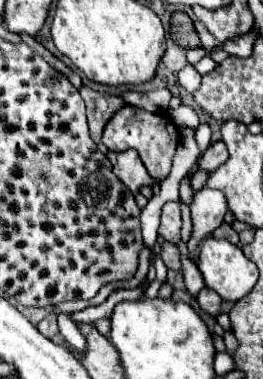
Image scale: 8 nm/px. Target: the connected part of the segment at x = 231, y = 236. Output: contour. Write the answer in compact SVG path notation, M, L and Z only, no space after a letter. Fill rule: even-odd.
M221 224L221 226L213 232L213 236L215 236L215 238L225 238L225 240L229 240L229 242L233 242L233 244L239 244L239 236L237 236L237 232L235 232L229 224Z

